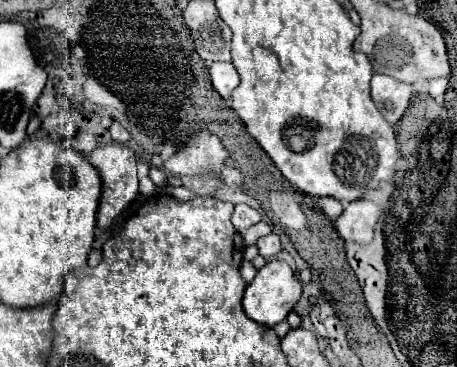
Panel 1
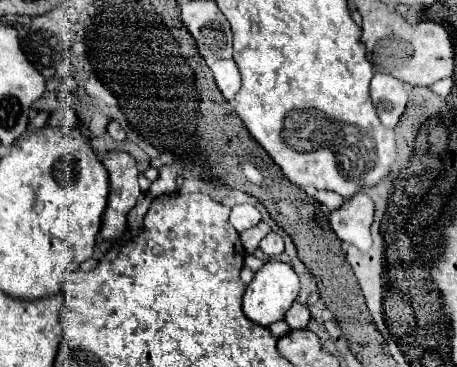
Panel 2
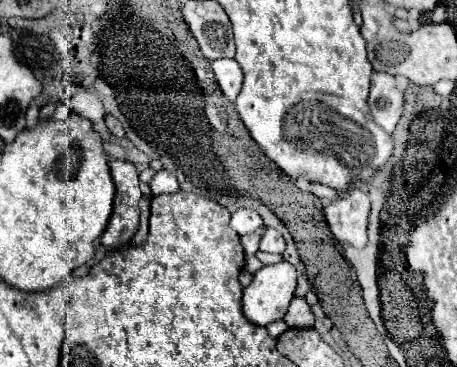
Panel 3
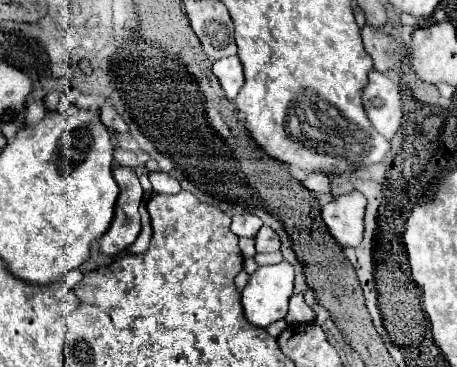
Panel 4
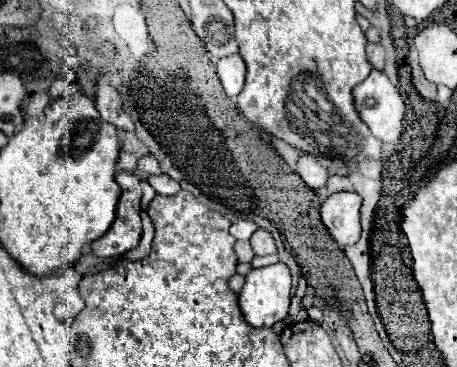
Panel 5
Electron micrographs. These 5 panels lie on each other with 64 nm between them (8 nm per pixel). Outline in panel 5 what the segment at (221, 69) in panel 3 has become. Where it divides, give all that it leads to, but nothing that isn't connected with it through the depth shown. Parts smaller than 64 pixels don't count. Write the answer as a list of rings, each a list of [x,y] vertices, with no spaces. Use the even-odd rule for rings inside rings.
[[[240,54],[220,58],[216,64],[216,72],[218,72],[218,78],[222,82],[226,96],[238,96],[242,92],[246,68],[244,68],[244,60],[240,58]]]

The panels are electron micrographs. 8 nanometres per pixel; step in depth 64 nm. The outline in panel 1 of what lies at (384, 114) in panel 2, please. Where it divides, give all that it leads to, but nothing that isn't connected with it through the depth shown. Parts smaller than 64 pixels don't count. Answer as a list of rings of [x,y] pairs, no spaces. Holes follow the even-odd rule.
[[[386,74],[372,76],[372,100],[390,124],[396,124],[402,118],[404,110],[410,104],[412,94],[414,88],[410,84],[394,80],[392,76]]]

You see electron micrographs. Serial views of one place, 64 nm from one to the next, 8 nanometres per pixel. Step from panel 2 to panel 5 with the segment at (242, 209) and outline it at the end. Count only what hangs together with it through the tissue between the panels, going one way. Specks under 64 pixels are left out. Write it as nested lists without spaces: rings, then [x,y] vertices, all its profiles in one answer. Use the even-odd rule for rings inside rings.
[[[236,220],[236,222],[230,226],[230,234],[232,234],[236,240],[248,240],[256,230],[258,230],[258,226],[256,226],[252,220]]]

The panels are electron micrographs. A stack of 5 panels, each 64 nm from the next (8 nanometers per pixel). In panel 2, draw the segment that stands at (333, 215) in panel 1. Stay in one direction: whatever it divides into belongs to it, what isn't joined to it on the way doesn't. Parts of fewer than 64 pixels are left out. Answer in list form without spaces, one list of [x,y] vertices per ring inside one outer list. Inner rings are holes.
[[[318,190],[314,198],[316,198],[322,206],[326,206],[330,212],[336,210],[336,208],[340,208],[340,204],[344,202],[338,194],[334,194],[334,192],[326,192],[326,190]]]

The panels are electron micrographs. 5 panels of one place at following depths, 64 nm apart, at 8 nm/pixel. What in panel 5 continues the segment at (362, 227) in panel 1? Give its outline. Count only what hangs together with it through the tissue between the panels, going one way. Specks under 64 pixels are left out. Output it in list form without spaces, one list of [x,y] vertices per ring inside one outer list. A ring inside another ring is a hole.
[[[336,192],[322,204],[322,222],[340,246],[360,240],[360,206],[362,200],[356,192]]]

